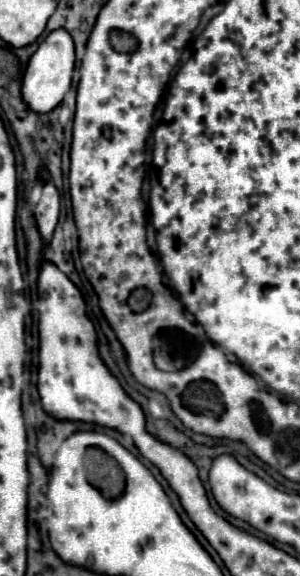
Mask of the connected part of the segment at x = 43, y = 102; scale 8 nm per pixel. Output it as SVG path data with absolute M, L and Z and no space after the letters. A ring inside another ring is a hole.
M56 29L52 31L38 47L38 51L30 57L24 79L22 79L22 99L34 113L50 113L68 93L74 71L74 41L68 31Z

